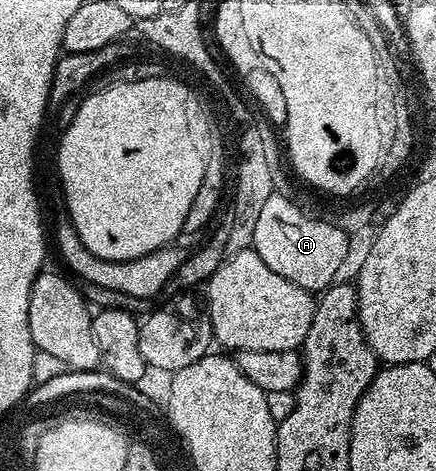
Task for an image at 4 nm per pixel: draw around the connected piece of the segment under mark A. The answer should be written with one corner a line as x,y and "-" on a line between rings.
272,193
269,201
265,201
261,214
257,216
251,247
261,257
261,261
265,261
265,265
269,265
273,273
281,273
285,281
293,281
293,285
301,285
301,289
312,293
322,293
336,282
338,275
335,274
342,269
343,262
347,259
349,235
326,218
314,219
313,216
306,215
293,200
286,199
285,196
279,194

